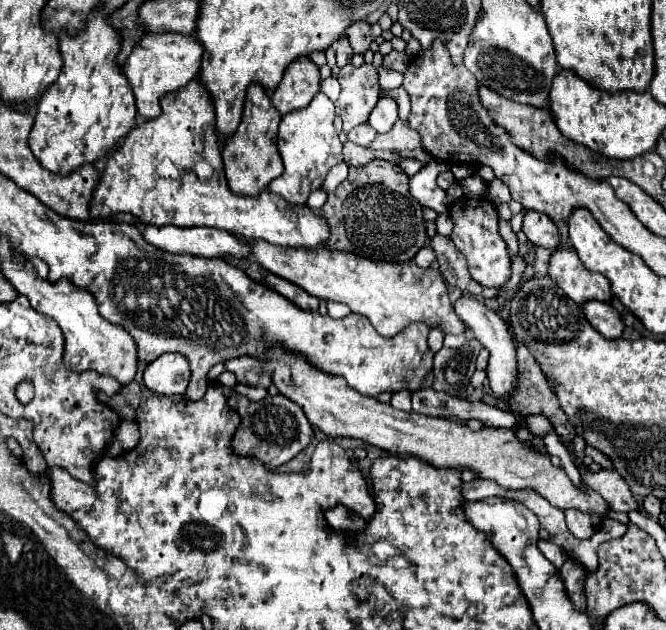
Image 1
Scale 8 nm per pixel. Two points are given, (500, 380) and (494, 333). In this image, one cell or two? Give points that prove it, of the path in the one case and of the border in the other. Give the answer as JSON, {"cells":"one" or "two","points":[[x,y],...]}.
{"cells":"one","points":[[498,357]]}

